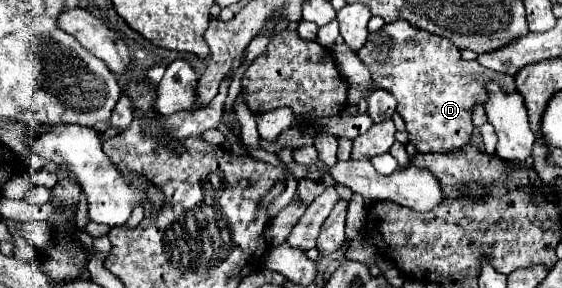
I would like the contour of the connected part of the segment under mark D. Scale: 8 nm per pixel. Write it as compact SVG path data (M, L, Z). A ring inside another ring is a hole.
M395 21L385 25L377 33L369 33L367 43L359 49L357 55L369 67L373 83L393 93L393 97L397 99L397 113L407 125L409 143L413 143L419 153L453 153L455 149L465 147L473 133L471 109L475 103L485 103L489 99L489 83L497 83L505 93L517 91L513 75L499 75L489 71L487 67L481 67L481 63L477 61L465 61L449 39L411 27L411 23L405 21Z

